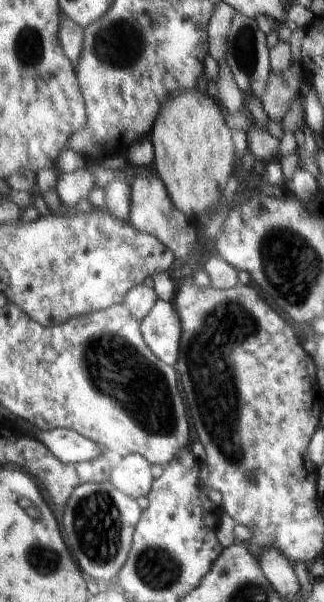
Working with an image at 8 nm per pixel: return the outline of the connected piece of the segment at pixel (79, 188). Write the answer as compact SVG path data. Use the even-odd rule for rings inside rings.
M86 165L83 170L77 169L69 174L59 174L54 188L62 204L66 207L74 207L82 197L88 197L93 187L95 187L94 178Z

